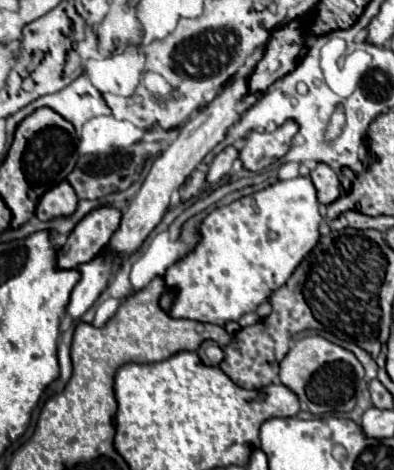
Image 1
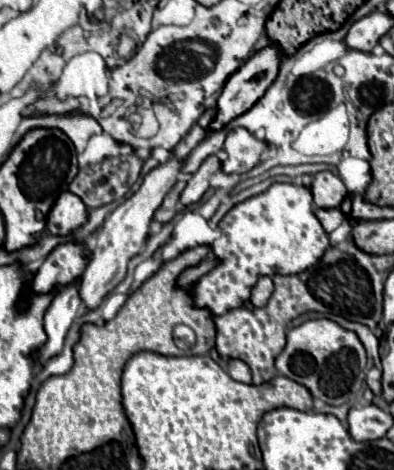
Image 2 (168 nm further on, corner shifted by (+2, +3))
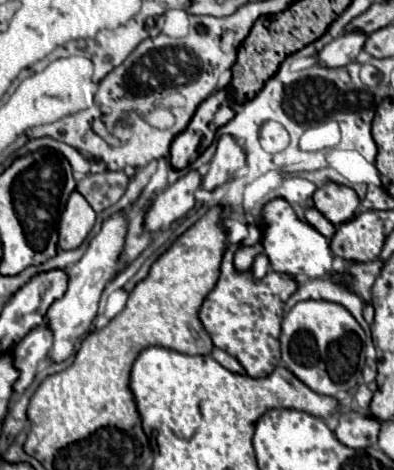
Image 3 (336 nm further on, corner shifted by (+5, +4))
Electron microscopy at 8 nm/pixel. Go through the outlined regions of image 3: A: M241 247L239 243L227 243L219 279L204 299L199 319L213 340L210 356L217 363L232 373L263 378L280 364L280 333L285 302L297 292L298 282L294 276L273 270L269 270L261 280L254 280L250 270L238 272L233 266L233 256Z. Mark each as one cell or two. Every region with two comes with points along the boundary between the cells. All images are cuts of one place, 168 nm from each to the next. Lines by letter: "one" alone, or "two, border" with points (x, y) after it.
A: two, border (214, 347), (222, 348), (233, 356), (246, 373)

